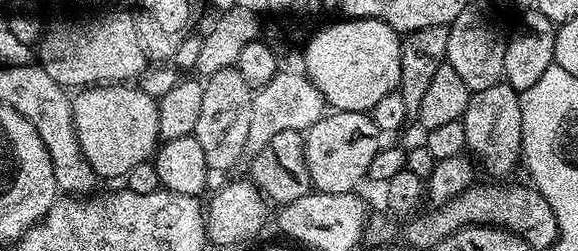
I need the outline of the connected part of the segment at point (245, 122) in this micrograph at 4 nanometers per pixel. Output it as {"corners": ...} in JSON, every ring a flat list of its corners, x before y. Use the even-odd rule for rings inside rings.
{"corners":[[236,66,224,68,204,81,203,106,199,110,199,122,195,122,192,136,203,149,203,158,214,172,225,172,237,159,245,156,247,129,251,126,251,102,254,89,239,74]]}

